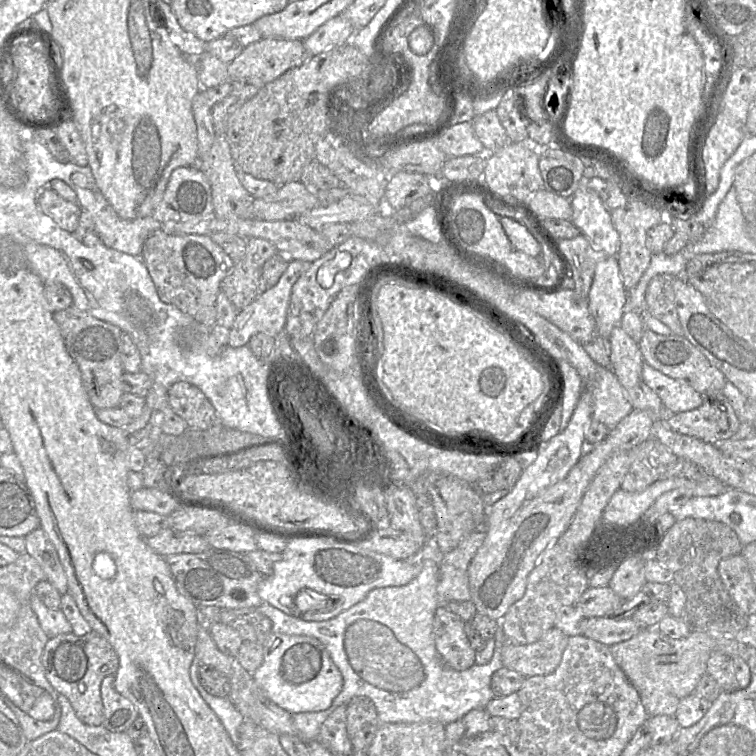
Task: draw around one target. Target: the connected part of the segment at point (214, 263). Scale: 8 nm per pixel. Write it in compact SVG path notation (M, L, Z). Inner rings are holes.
M164 228L153 231L144 241L141 260L147 267L159 298L192 317L202 329L216 324L216 299L221 281L235 262L204 234L176 234Z

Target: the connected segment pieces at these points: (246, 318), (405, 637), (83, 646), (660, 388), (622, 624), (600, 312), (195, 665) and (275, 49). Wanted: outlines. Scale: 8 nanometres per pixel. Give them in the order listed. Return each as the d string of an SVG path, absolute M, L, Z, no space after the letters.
M290 260L284 273L276 285L262 292L252 303L237 313L229 332L228 346L237 348L247 345L250 339L263 333L275 338L283 331L290 303L292 287L299 277L308 269L310 263L300 260Z
M436 552L436 556L425 558L421 572L408 584L375 588L362 601L328 620L305 621L290 616L267 602L263 602L256 608L271 620L272 633L302 635L318 639L327 649L333 663L343 677L342 690L328 709L319 712L292 714L295 734L290 736L299 738L306 743L319 739L324 720L338 706L347 705L352 698L357 696L366 697L372 701L381 724L437 721L447 725L459 720L473 709L486 709L488 703L494 698L490 685L492 675L503 667L501 651L505 644L505 635L502 620L497 621L498 627L493 637L495 640L494 653L487 664L474 664L467 670L456 671L445 663L436 650L433 636L434 616L436 609L440 606L437 594L439 556L441 555Z
M93 630L83 636L61 634L48 639L41 660L47 680L58 694L67 697L77 717L90 726L101 725L104 720L101 683L105 677L114 676L119 667L110 643Z
M644 363L642 375L645 383L660 397L665 416L698 408L703 396L688 383L671 378Z
M611 617L584 618L581 636L608 647L625 642L636 636L643 628L631 618L615 620Z
M616 256L600 261L594 270L588 294L589 311L597 324L597 336L610 338L614 327L620 325L627 303Z
M195 656L190 666L191 682L198 690L201 697L217 715L225 730L238 748L238 741L242 739L242 737L240 737L240 727L242 726L245 718L234 706L229 697L213 696L203 688L199 681L199 668L201 665L203 664Z
M262 38L245 47L228 65L229 80L259 78L267 84L309 57L303 40Z

